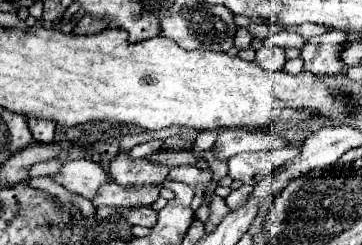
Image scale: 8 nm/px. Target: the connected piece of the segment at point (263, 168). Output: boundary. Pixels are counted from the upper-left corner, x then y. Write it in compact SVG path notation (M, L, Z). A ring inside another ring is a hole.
M286 141L286 148L280 150L244 150L228 160L228 176L232 180L240 180L244 184L258 184L264 176L272 174L272 170L280 168L290 158L300 154L298 147Z

